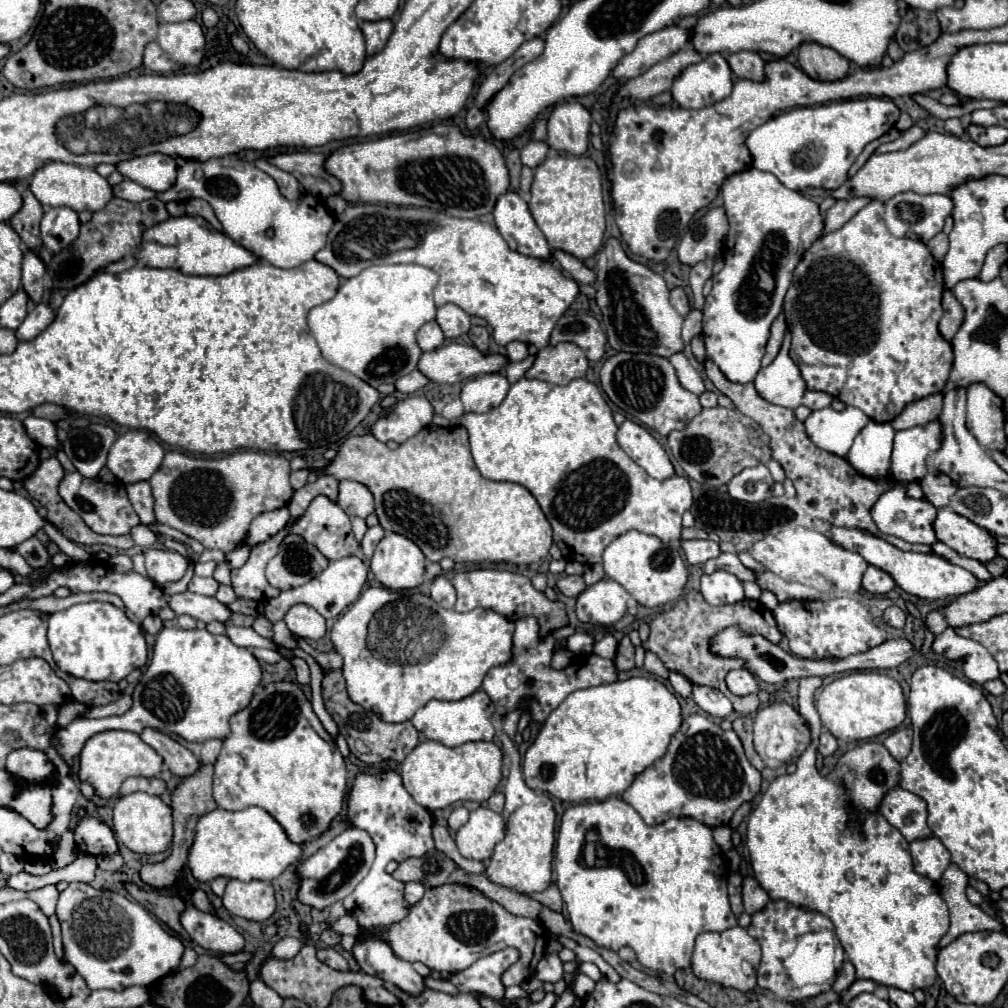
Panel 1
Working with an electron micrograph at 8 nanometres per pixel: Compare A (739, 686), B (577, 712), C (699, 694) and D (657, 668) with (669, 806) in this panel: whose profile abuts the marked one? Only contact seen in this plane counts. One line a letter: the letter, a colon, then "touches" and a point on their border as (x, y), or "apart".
A: apart
B: touches (656, 759)
C: touches (711, 716)
D: apart

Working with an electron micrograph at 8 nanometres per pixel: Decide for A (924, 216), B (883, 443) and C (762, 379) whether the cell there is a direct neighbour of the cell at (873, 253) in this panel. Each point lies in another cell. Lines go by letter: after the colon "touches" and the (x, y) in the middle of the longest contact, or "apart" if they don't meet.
A: touches (892, 233)
B: touches (879, 421)
C: touches (799, 369)

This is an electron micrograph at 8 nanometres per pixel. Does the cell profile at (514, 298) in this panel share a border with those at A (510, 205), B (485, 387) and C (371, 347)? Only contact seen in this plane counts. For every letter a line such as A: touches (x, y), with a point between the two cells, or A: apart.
A: touches (518, 251)
B: apart
C: touches (400, 263)

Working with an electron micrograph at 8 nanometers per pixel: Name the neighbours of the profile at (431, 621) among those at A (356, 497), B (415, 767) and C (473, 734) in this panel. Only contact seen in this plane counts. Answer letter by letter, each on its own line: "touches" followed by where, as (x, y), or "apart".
A: apart
B: apart
C: touches (444, 700)

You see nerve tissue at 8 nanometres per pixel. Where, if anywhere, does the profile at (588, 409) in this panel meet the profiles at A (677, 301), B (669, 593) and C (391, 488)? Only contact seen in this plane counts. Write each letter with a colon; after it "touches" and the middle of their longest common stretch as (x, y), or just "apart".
A: apart
B: touches (637, 531)
C: touches (505, 480)

